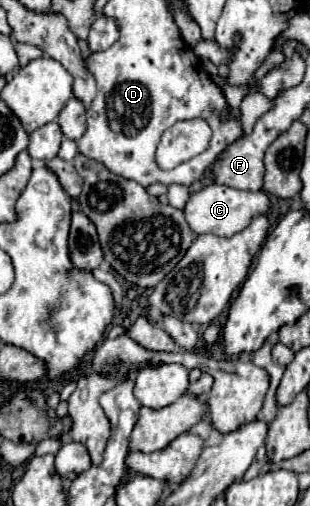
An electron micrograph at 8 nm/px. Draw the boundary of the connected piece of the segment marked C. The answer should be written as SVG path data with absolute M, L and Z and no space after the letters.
M211 184L211 186L201 188L199 192L195 192L189 198L185 206L185 218L195 234L215 234L215 236L231 238L237 232L241 232L243 228L247 228L247 224L251 224L255 216L263 216L269 210L271 210L271 202L263 190L247 192L247 190L231 188L231 186Z

